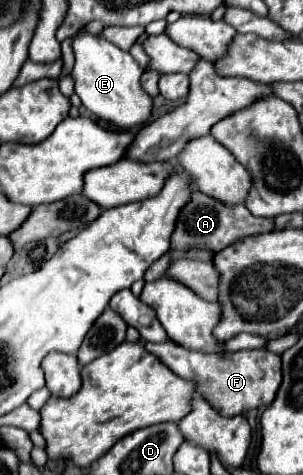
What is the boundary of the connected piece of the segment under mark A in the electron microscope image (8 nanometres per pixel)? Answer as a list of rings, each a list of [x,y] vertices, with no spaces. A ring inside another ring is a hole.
[[[194,192],[192,200],[182,208],[180,218],[176,222],[176,230],[172,234],[172,242],[170,248],[174,250],[190,250],[190,248],[208,248],[212,252],[218,252],[226,246],[230,246],[232,242],[244,238],[244,236],[252,236],[252,234],[260,234],[260,232],[270,232],[270,218],[258,218],[252,216],[244,204],[238,206],[220,206],[220,202],[214,202],[214,198],[206,198],[206,194],[202,192]]]

